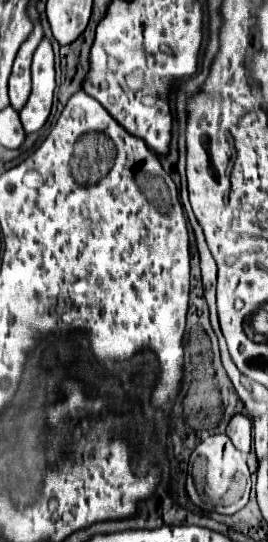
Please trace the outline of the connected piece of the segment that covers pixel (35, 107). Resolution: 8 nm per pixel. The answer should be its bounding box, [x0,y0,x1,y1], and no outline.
[20,38,54,132]

